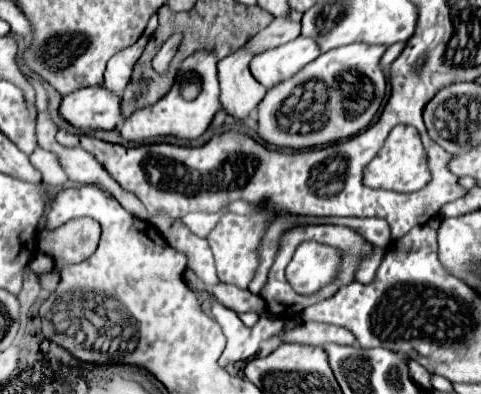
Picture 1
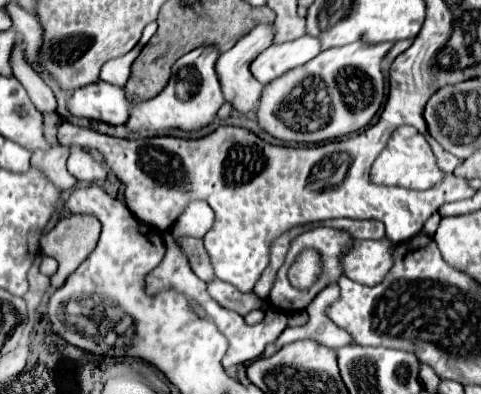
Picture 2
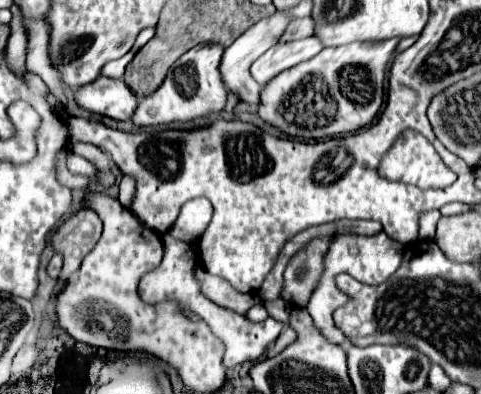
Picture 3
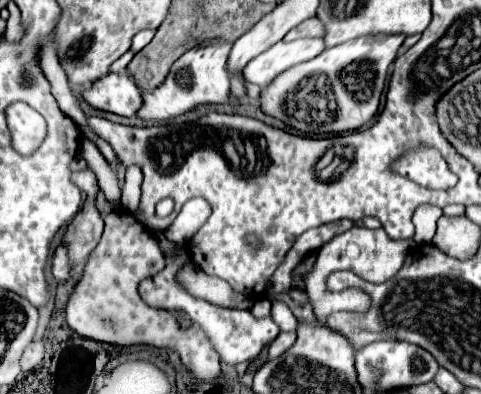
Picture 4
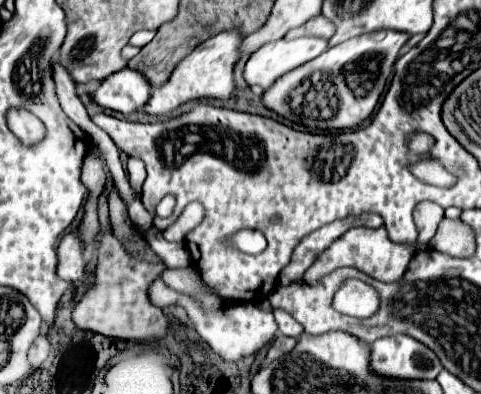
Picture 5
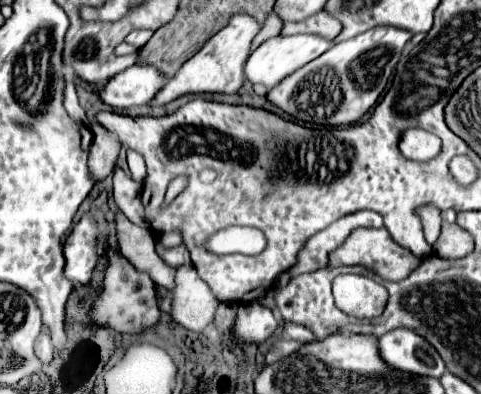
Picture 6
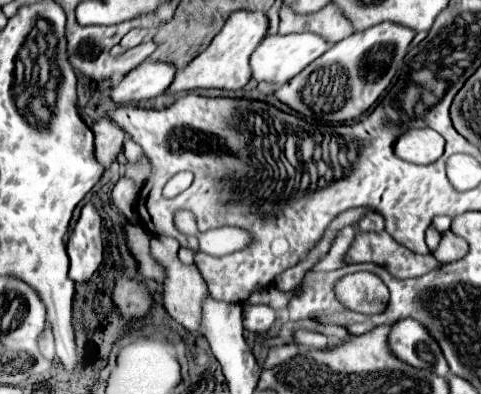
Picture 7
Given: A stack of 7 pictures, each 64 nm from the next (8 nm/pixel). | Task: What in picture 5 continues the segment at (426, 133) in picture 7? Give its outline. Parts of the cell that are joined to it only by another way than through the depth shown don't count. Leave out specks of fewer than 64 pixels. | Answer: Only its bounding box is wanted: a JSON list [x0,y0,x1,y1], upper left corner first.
[410,134,432,156]

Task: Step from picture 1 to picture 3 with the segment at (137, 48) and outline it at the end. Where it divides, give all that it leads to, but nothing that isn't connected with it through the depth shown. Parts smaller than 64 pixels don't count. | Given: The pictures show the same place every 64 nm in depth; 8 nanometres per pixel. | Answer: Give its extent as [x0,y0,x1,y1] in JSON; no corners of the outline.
[101,50,135,79]

